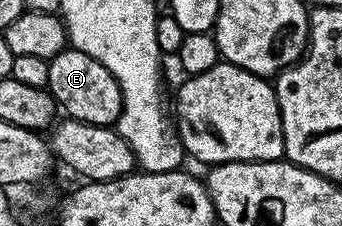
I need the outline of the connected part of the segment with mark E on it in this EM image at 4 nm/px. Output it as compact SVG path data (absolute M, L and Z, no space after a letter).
M72 46L66 47L64 52L49 61L47 90L53 95L58 109L66 117L85 121L91 125L110 127L116 123L122 110L121 87L115 82L114 76L102 63L96 62Z

